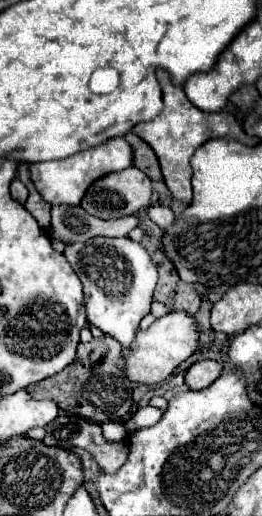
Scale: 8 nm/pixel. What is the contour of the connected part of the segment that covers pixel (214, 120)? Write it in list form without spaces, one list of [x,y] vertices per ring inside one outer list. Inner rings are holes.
[[[158,70],[156,72],[158,82],[162,86],[162,98],[164,98],[164,108],[162,112],[150,120],[150,122],[140,122],[134,126],[134,134],[138,134],[144,142],[150,144],[150,148],[156,152],[162,174],[164,174],[164,182],[170,188],[172,196],[176,200],[182,200],[184,204],[188,204],[192,200],[192,166],[190,166],[190,156],[196,152],[196,148],[212,138],[236,138],[238,134],[242,134],[242,124],[240,120],[230,114],[230,112],[202,112],[200,108],[196,108],[184,94],[182,86],[172,84],[172,78],[168,76],[168,72]]]

